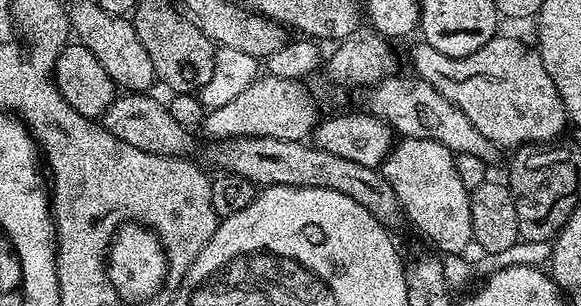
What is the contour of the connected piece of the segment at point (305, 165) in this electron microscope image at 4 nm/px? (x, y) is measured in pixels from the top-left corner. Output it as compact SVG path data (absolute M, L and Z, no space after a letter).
M248 138L232 140L217 145L219 169L227 173L248 178L255 186L300 186L301 188L327 188L340 194L348 194L352 202L364 206L388 230L403 223L404 213L392 186L381 171L368 166L359 166L349 158L328 154L323 148L301 140L284 138Z

